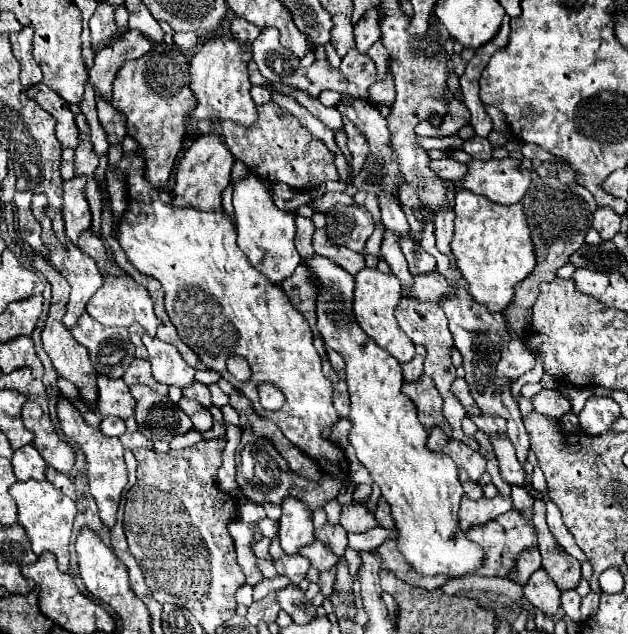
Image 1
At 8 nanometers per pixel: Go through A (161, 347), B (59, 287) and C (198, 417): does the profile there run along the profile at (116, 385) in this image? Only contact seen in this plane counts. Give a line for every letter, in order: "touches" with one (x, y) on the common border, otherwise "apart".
A: apart
B: touches (97, 389)
C: apart

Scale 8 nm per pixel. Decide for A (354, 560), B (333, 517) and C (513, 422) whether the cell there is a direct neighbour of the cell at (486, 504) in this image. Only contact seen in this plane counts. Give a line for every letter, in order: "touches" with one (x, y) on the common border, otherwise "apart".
A: apart
B: apart
C: apart

